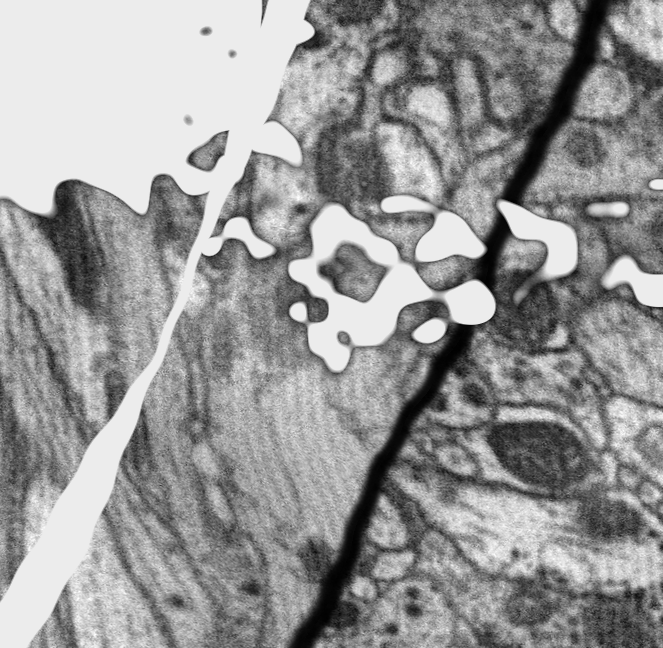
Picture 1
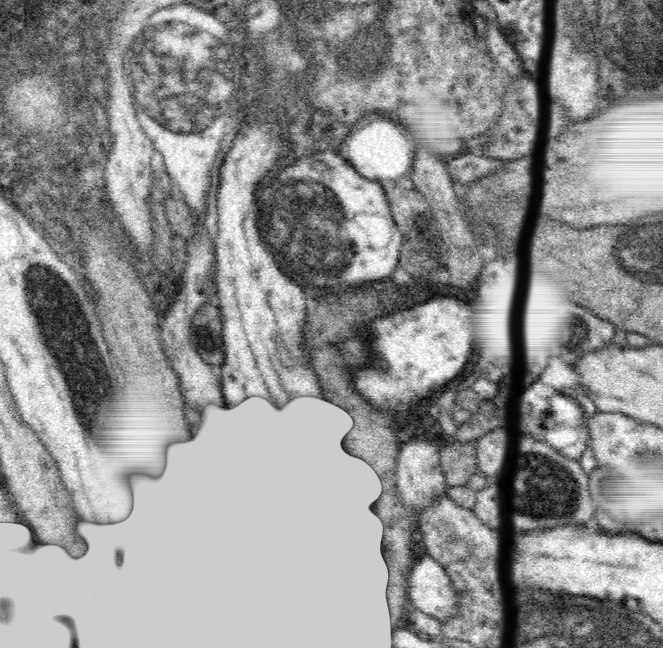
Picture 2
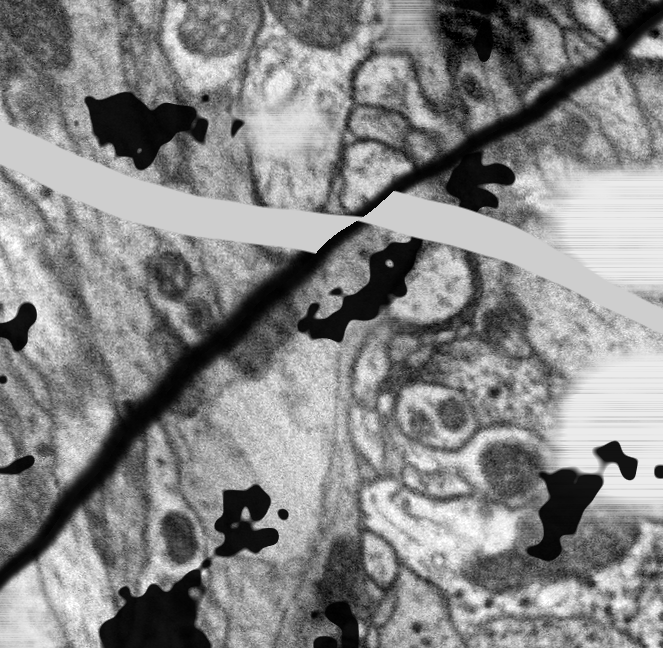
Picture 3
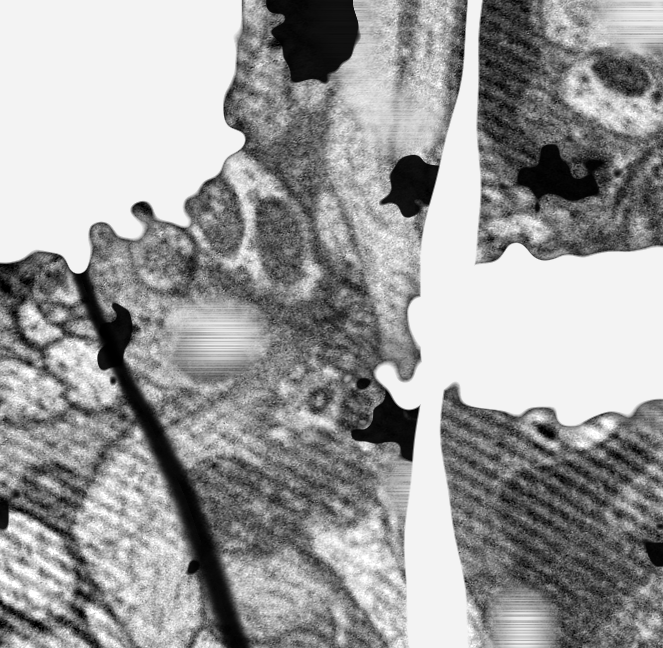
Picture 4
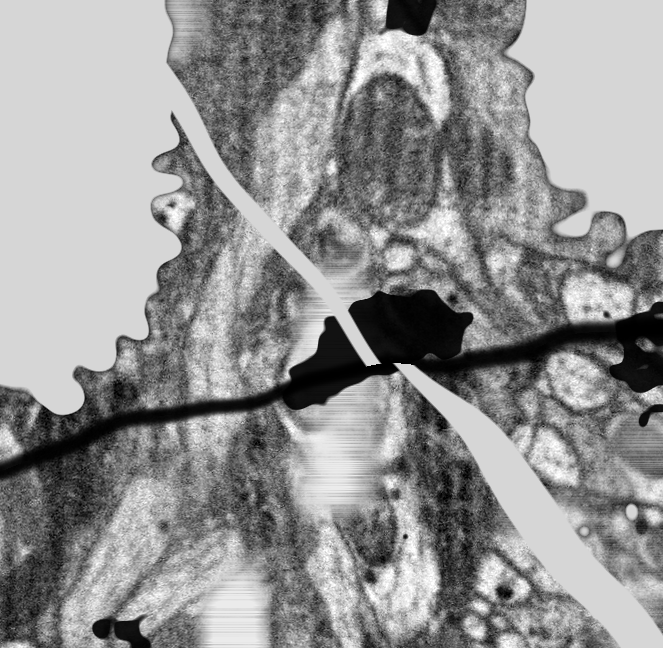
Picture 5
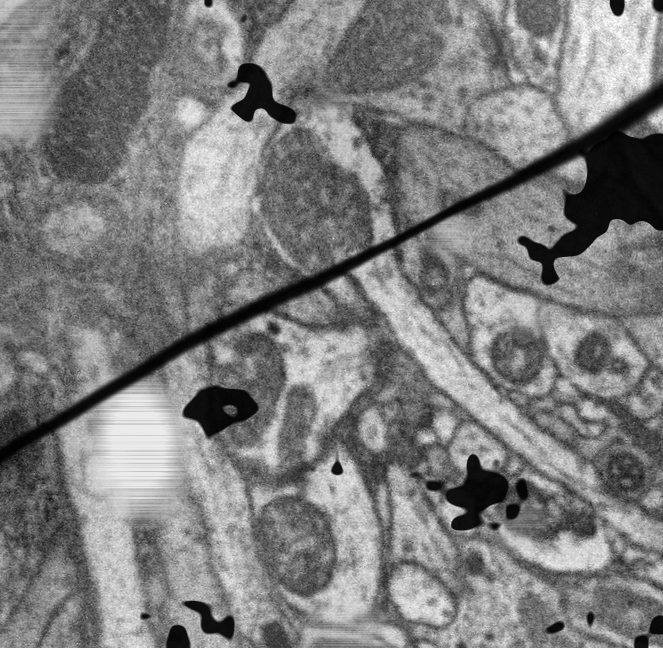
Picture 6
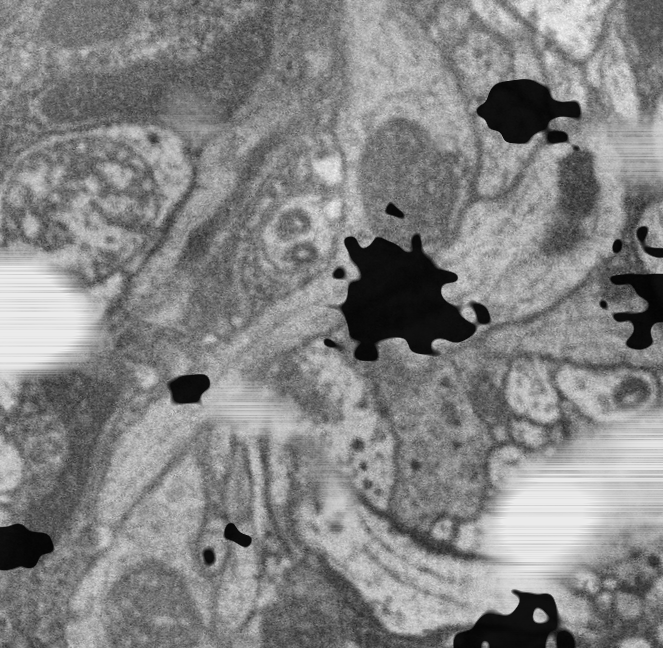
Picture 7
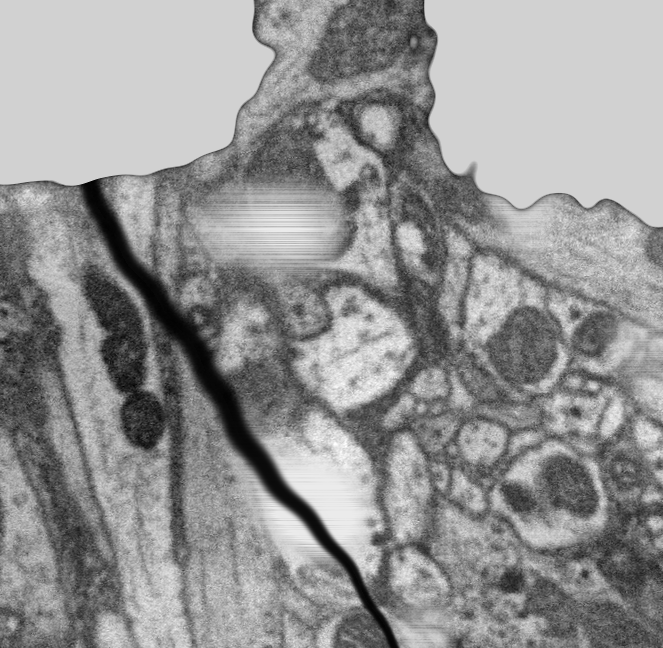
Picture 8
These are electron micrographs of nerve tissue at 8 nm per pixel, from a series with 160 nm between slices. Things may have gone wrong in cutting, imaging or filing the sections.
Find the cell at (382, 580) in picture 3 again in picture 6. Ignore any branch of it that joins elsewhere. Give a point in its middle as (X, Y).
(414, 593)

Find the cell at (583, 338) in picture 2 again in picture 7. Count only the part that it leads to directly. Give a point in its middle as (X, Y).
(605, 396)

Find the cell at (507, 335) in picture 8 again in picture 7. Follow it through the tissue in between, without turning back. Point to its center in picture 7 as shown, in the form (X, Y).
(529, 390)

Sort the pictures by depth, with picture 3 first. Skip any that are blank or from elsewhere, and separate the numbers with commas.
3, 1, 2, 8, 6, 5, 4, 7

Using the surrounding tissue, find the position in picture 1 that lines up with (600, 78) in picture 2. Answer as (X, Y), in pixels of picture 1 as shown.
(650, 53)

